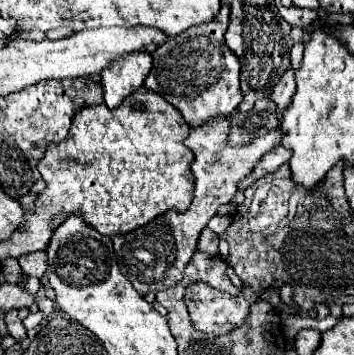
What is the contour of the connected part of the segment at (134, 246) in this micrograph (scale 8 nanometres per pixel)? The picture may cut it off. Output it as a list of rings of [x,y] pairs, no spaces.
[[[214,116],[208,122],[204,122],[202,126],[190,128],[190,134],[184,140],[184,144],[196,156],[194,164],[192,164],[192,172],[196,176],[196,182],[194,182],[196,190],[194,190],[194,200],[188,210],[184,210],[184,212],[168,210],[168,212],[156,216],[152,222],[136,228],[128,234],[120,234],[120,236],[112,238],[114,252],[120,262],[120,272],[132,280],[134,288],[140,294],[168,290],[182,280],[184,268],[196,250],[196,242],[198,242],[202,228],[206,228],[208,220],[218,212],[218,208],[222,204],[228,204],[234,198],[234,194],[238,190],[238,182],[242,182],[248,174],[252,174],[252,170],[260,162],[260,158],[266,152],[270,152],[274,146],[278,146],[284,138],[284,132],[280,128],[274,128],[268,134],[264,134],[248,144],[230,146],[230,142],[228,142],[230,130],[232,130],[232,126],[226,116]]]

